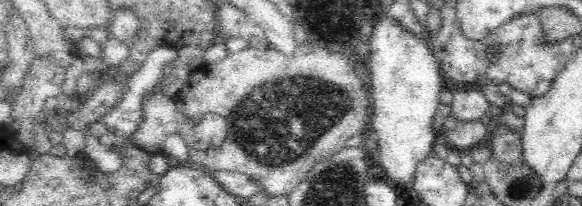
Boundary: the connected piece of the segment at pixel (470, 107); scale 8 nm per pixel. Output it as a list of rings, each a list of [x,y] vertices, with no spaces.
[[[481,89],[454,91],[451,109],[451,113],[457,121],[470,122],[480,120],[481,116],[485,114],[495,114]]]

